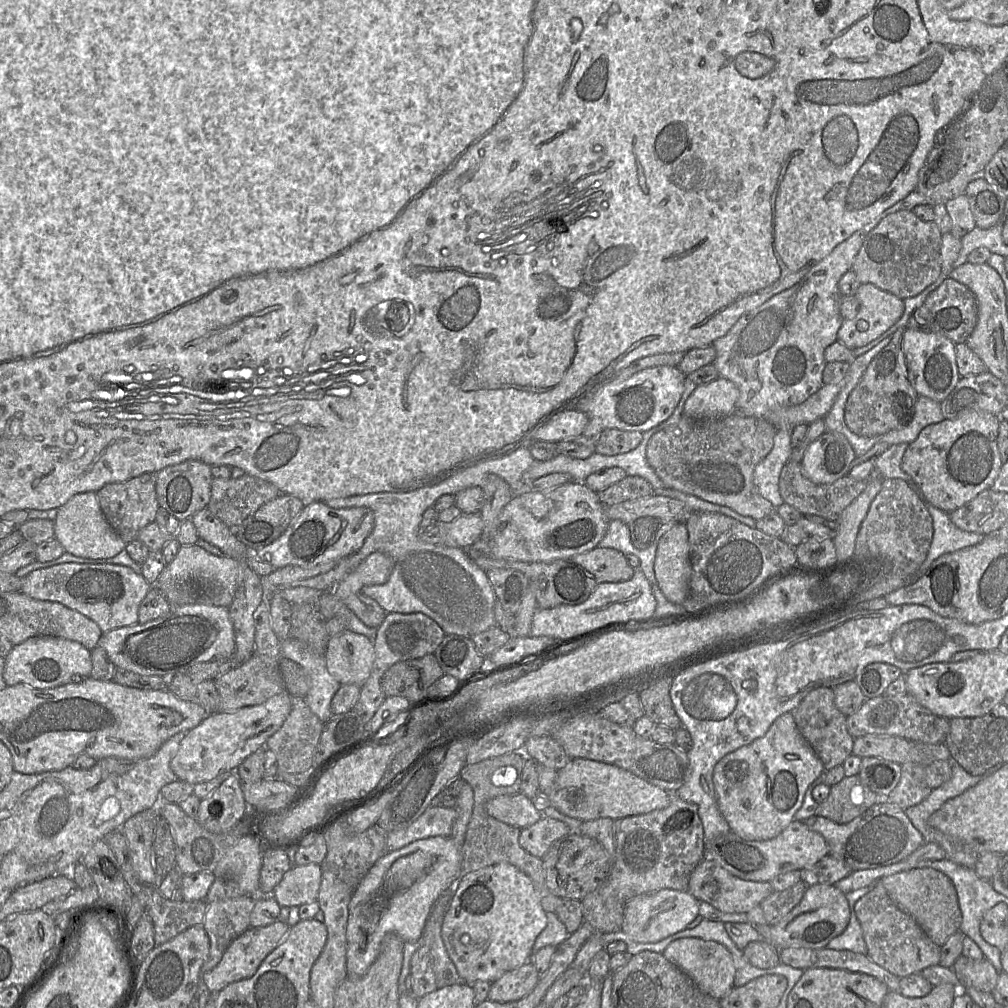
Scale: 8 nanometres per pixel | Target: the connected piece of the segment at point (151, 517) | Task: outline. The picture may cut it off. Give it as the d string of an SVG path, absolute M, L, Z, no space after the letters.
M151 473L125 482L107 484L96 494L107 522L127 544L137 538L141 529L155 521L160 508L156 494L156 475Z

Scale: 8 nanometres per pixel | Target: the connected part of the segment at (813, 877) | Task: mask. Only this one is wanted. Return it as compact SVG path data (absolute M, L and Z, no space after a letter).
M827 855L814 866L805 868L800 872L801 882L804 882L807 886L812 886L816 884L835 885L838 881L847 877L851 870L841 861Z

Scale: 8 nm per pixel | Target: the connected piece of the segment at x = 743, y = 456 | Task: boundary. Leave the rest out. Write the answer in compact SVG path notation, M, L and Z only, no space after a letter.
M731 414L719 418L692 419L684 415L680 420L654 434L647 445L647 461L666 488L691 494L708 502L727 506L740 515L759 520L776 509L763 498L753 482L756 465L773 447L776 428L764 418Z

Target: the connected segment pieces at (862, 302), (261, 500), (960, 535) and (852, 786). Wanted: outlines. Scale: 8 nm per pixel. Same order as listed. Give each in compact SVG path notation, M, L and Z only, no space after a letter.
M871 283L861 284L854 296L858 301L857 314L852 319L844 320L837 333L837 340L849 349L864 346L878 338L893 326L904 312L902 299Z
M244 474L240 478L214 478L208 510L234 529L263 504L282 493L272 483Z
M926 503L933 520L934 534L927 557L919 567L921 577L940 556L953 553L980 543L985 536L967 532L956 527L946 513L930 503Z
M859 774L845 776L830 787L829 796L819 803L816 815L837 824L846 824L875 805L881 798L860 779Z

